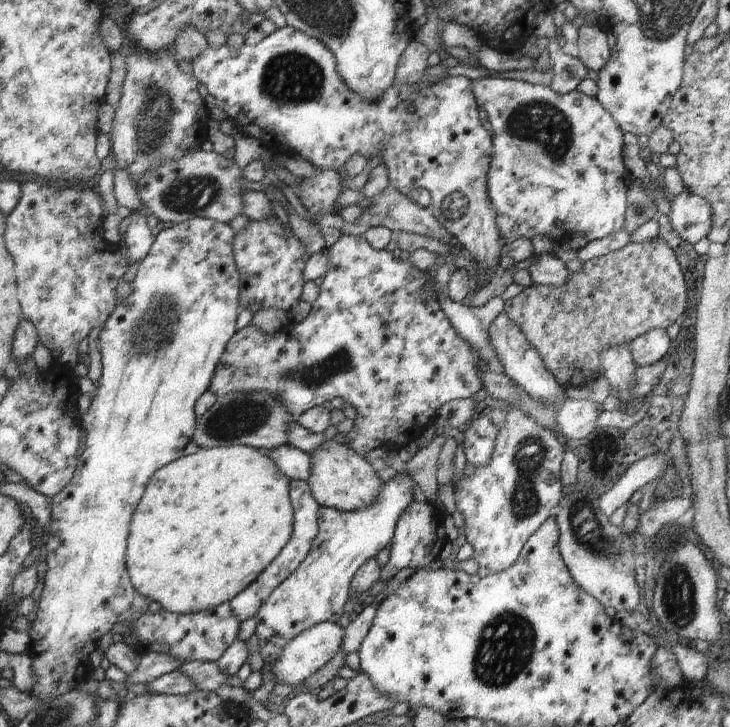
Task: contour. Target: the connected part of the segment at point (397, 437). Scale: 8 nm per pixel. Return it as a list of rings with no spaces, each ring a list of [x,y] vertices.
[[[343,235],[338,242],[328,248],[328,271],[324,276],[324,282],[320,286],[320,295],[314,304],[310,314],[298,322],[298,324],[290,324],[284,326],[281,330],[273,334],[267,334],[255,328],[249,323],[242,330],[238,330],[232,339],[228,342],[216,369],[209,387],[209,390],[218,398],[229,393],[264,393],[275,397],[281,406],[294,418],[302,415],[304,412],[323,405],[324,402],[331,402],[334,398],[342,398],[344,403],[351,404],[357,413],[359,420],[354,421],[354,428],[347,434],[349,443],[346,446],[355,451],[360,456],[365,456],[375,449],[406,447],[410,443],[417,441],[423,430],[433,424],[436,412],[448,402],[455,399],[472,399],[473,396],[483,389],[483,381],[481,380],[481,370],[479,362],[483,362],[482,358],[477,354],[476,350],[467,342],[454,326],[448,321],[444,312],[440,309],[437,302],[437,294],[429,289],[427,283],[431,280],[426,273],[420,271],[413,266],[409,260],[402,261],[400,258],[394,258],[392,252],[388,250],[375,250],[363,237],[354,237],[351,235]]]

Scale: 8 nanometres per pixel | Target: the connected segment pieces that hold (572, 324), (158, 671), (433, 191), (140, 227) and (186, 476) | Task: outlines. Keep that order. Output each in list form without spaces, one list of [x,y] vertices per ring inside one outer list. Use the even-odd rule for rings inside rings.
[[[658,238],[642,243],[629,243],[621,250],[612,252],[598,259],[586,261],[582,272],[576,274],[571,272],[569,280],[562,287],[550,287],[549,285],[524,286],[524,290],[521,294],[505,302],[504,312],[508,314],[508,317],[520,328],[520,331],[525,335],[528,343],[534,346],[540,359],[544,362],[546,369],[556,378],[560,386],[565,388],[583,387],[588,384],[588,382],[596,379],[599,375],[602,375],[599,357],[606,346],[628,345],[628,343],[641,334],[645,334],[657,327],[667,329],[669,326],[676,323],[676,321],[681,320],[691,310],[687,286],[688,284],[684,279],[683,271],[677,262],[674,252],[664,240]]]
[[[147,651],[142,653],[142,661],[136,671],[130,677],[125,676],[125,678],[132,683],[148,685],[159,677],[177,671],[183,663],[171,655]]]
[[[290,26],[276,29],[258,45],[208,46],[190,63],[197,82],[206,85],[208,93],[216,98],[215,106],[226,113],[240,132],[247,129],[261,135],[270,146],[286,146],[315,168],[337,171],[354,154],[360,153],[368,160],[382,154],[383,164],[388,168],[389,186],[406,197],[417,189],[428,190],[436,221],[451,233],[455,244],[468,258],[483,267],[480,277],[472,275],[474,289],[482,287],[494,276],[503,243],[487,192],[493,141],[480,122],[477,101],[471,90],[472,80],[454,76],[434,84],[416,85],[402,85],[395,80],[376,102],[368,103],[352,93],[342,81],[335,68],[334,56],[322,42]],[[450,194],[454,194],[450,213],[457,213],[466,206],[466,214],[460,214],[454,220],[448,220],[442,213],[442,201]]]
[[[136,209],[130,210],[130,225],[122,235],[122,241],[126,243],[128,258],[133,263],[143,260],[152,249],[155,237],[152,236],[150,226],[146,223],[146,213]]]
[[[245,445],[201,448],[196,454],[183,455],[176,461],[160,468],[150,478],[145,494],[136,506],[129,525],[125,558],[132,587],[141,596],[148,598],[151,602],[158,602],[167,612],[175,614],[198,613],[230,603],[242,590],[259,578],[259,575],[278,557],[278,554],[281,554],[284,546],[290,541],[293,532],[293,509],[289,500],[289,480],[272,463],[272,460],[262,453],[262,450]]]

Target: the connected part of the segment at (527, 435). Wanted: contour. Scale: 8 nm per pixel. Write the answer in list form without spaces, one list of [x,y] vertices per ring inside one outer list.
[[[515,405],[513,412],[506,411],[505,424],[498,427],[495,448],[490,461],[485,466],[472,467],[466,464],[464,476],[456,480],[454,476],[454,498],[457,510],[464,515],[465,524],[461,534],[475,551],[473,559],[479,567],[490,569],[492,573],[507,570],[520,557],[530,536],[551,517],[562,496],[561,463],[566,446],[560,444],[556,434],[527,416]]]

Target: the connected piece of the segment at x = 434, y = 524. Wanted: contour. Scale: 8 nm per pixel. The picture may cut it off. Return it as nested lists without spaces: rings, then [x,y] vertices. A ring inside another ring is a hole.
[[[424,498],[413,501],[395,526],[392,548],[390,548],[390,560],[384,568],[381,568],[379,580],[386,583],[403,568],[425,569],[430,562],[439,558],[448,542],[443,519],[444,514],[436,504],[430,504]]]

